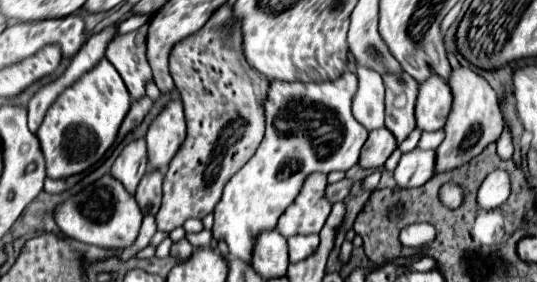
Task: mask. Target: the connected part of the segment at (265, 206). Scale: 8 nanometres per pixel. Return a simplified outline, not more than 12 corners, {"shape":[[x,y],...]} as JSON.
{"shape":[[358,78],[270,82],[212,234],[252,262],[310,172],[348,170]]}

